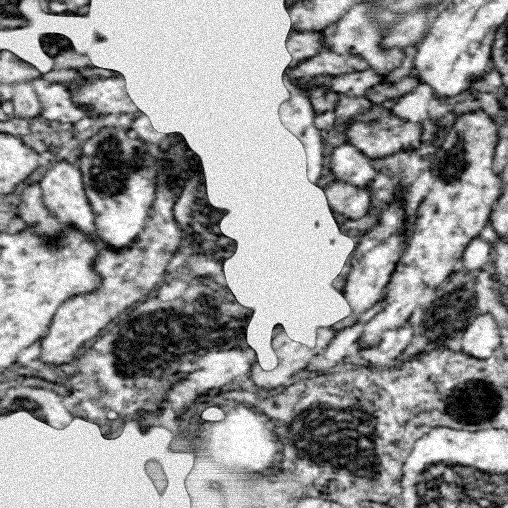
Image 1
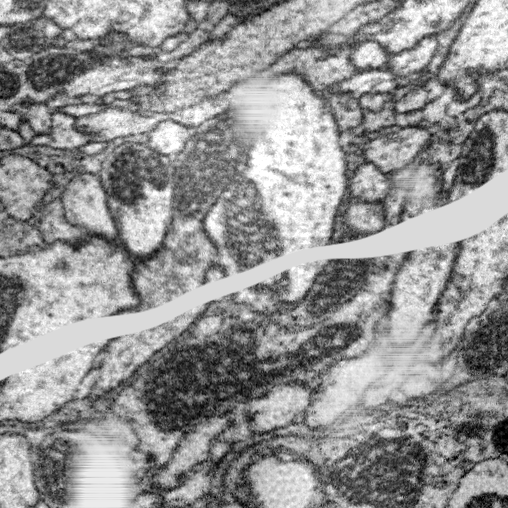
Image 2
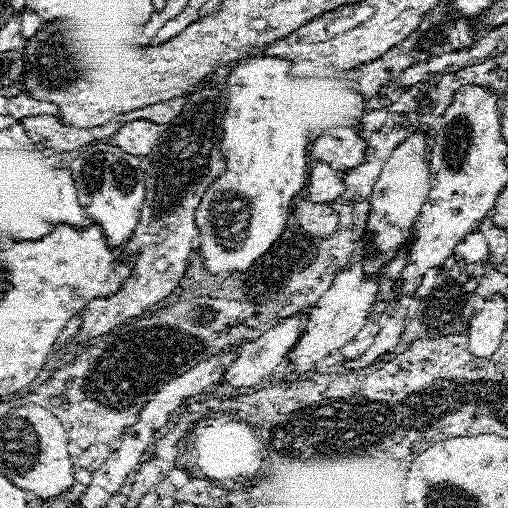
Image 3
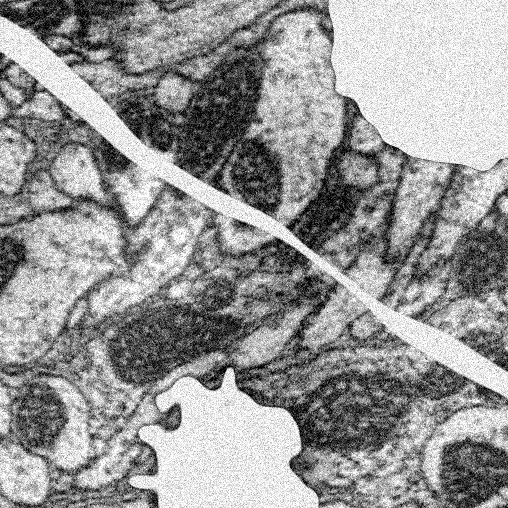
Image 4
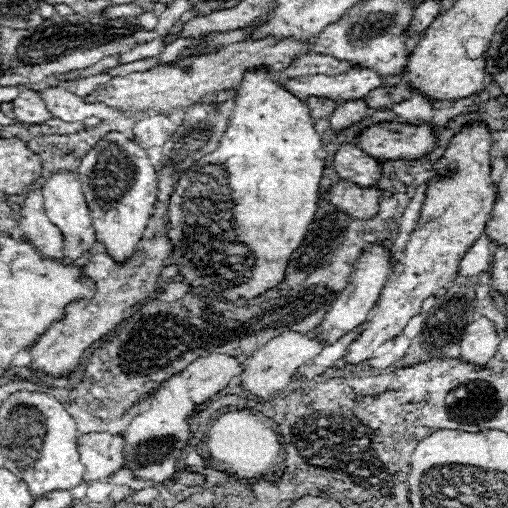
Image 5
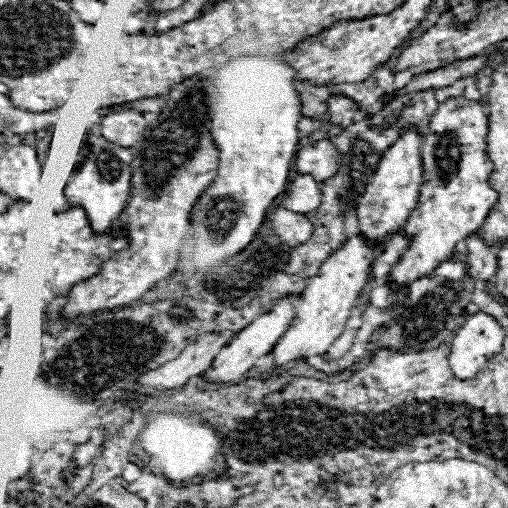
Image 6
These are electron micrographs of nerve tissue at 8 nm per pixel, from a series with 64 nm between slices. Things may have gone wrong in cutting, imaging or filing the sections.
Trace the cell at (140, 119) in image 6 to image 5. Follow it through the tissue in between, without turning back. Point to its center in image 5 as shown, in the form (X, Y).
(155, 131)

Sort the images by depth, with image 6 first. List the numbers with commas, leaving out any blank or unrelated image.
6, 3, 4, 2, 1, 5

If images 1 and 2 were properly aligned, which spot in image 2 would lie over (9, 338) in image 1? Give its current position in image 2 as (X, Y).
(49, 388)

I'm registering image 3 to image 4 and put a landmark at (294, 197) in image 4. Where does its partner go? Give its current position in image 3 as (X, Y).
(262, 242)

